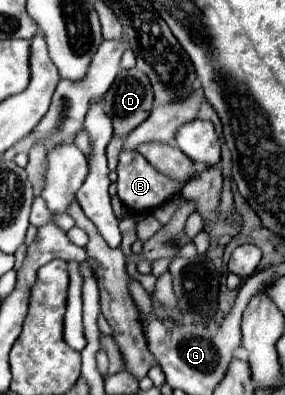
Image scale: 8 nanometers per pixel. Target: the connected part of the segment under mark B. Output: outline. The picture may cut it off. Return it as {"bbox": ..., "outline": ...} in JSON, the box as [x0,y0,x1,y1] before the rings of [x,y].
{"bbox":[117,151,185,211],"outline":[[[121,151],[117,163],[117,195],[123,205],[131,211],[153,211],[177,195],[185,181],[165,177],[155,171],[145,157],[139,153],[129,157],[127,151]]]}

